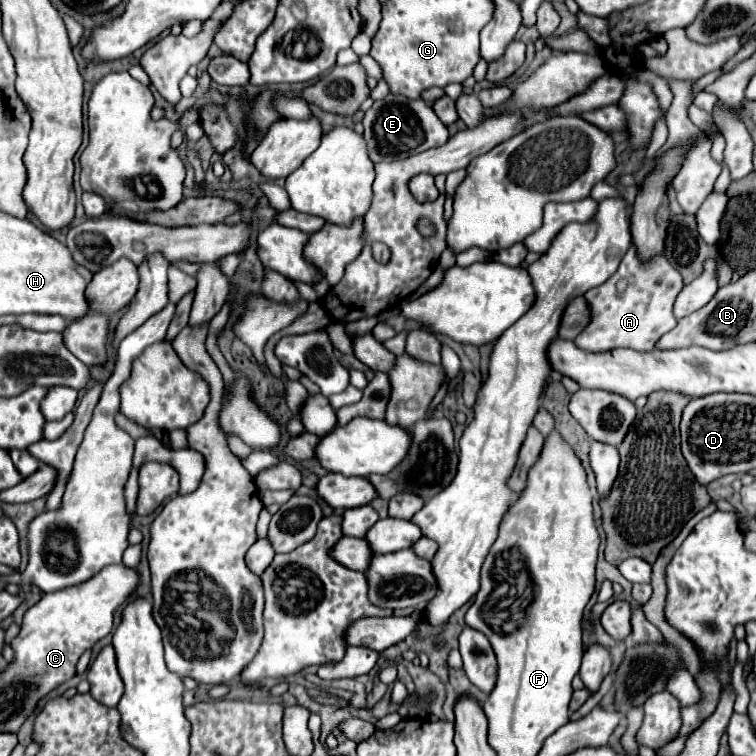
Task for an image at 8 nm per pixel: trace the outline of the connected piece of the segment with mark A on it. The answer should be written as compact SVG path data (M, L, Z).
M632 245L622 257L618 271L600 287L584 293L590 309L590 323L576 337L576 345L586 351L610 351L616 347L652 351L656 341L676 327L672 305L682 287L682 275L666 261L666 257L654 255L644 263Z

